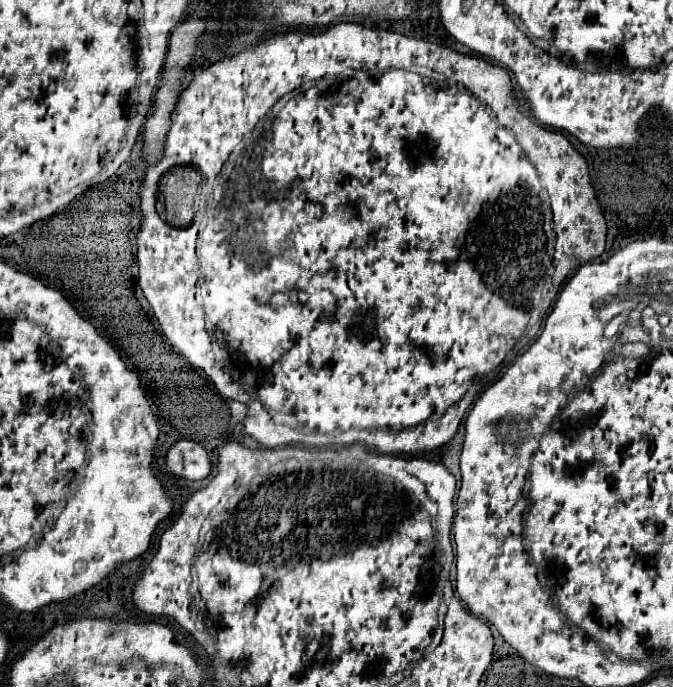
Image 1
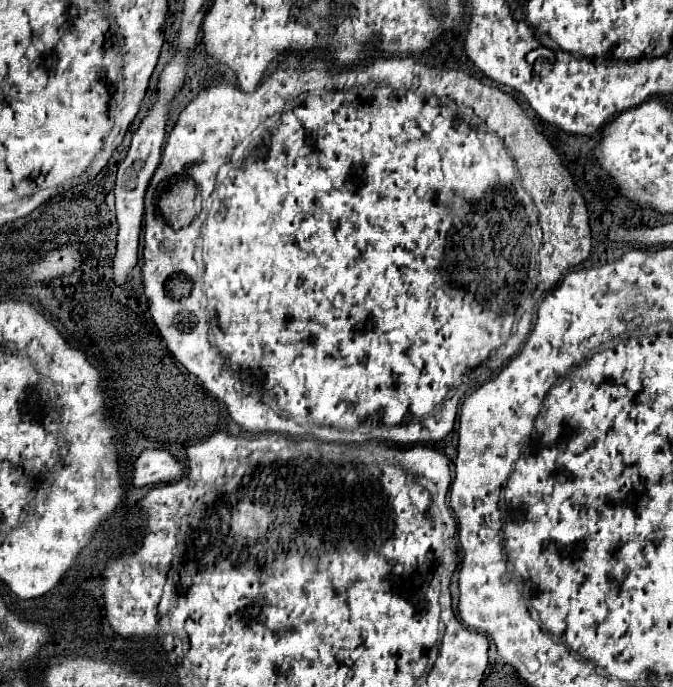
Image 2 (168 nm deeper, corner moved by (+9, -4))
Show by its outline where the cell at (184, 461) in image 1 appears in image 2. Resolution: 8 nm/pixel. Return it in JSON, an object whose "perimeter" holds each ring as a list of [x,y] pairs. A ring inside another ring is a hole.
{"perimeter":[[[166,449],[144,451],[134,463],[132,483],[136,487],[146,487],[146,485],[156,485],[156,483],[176,481],[178,477],[184,475],[184,471],[186,467]]]}

